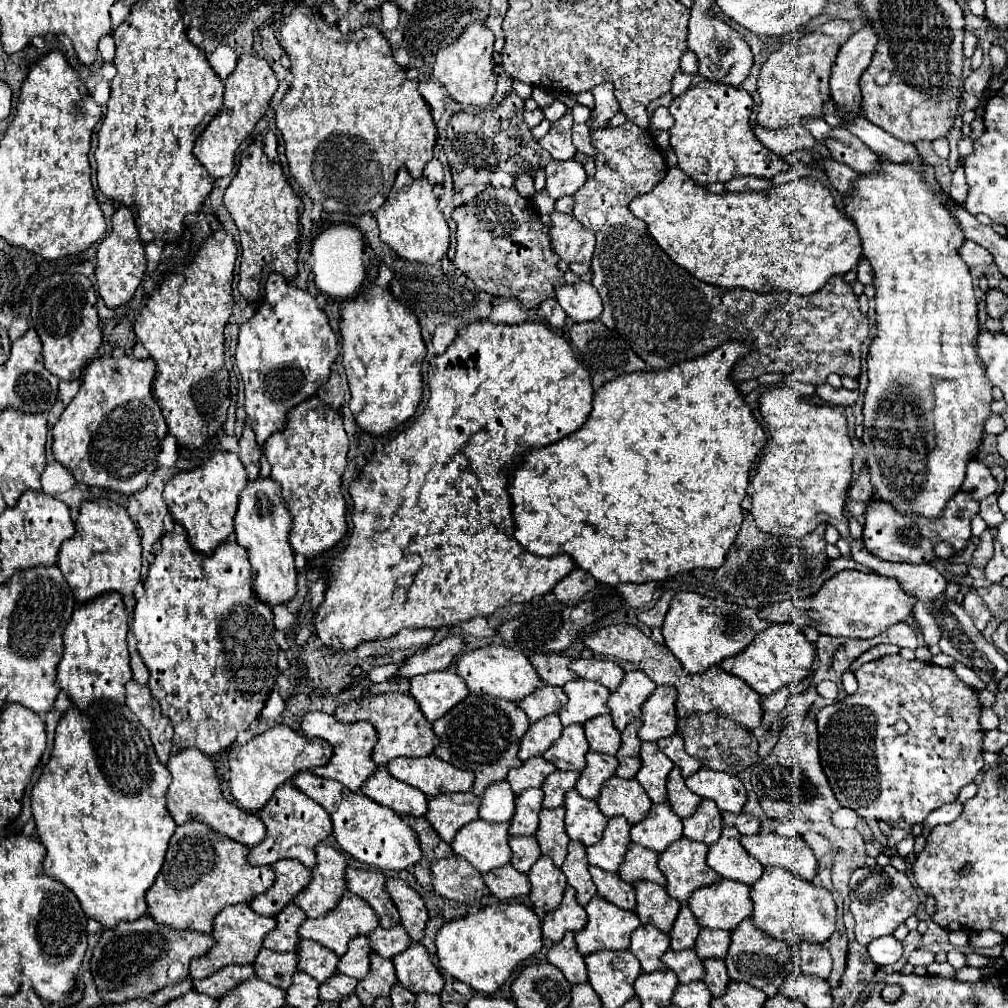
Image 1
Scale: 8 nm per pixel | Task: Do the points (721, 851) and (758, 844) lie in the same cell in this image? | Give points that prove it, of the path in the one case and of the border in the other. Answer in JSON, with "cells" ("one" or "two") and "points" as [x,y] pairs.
{"cells":"two","points":[[741,835],[740,842],[746,849],[746,852],[758,860],[764,867]]}

